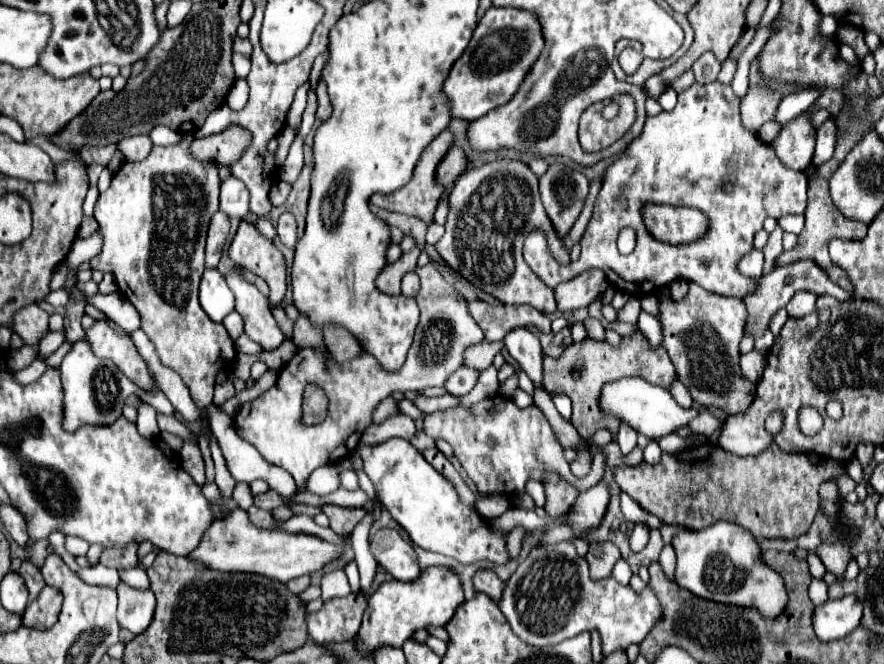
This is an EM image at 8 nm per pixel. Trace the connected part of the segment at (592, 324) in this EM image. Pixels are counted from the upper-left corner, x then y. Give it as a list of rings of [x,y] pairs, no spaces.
[[[586,318],[582,324],[586,326],[586,334],[588,334],[588,338],[592,338],[592,340],[600,340],[600,342],[606,340],[606,330],[604,330],[604,326],[602,326],[600,320],[596,320],[596,318]]]

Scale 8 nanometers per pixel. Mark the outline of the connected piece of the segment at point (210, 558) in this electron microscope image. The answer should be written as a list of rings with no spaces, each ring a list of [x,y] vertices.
[[[234,510],[228,518],[218,520],[212,524],[212,528],[206,532],[204,542],[198,544],[192,554],[188,554],[188,560],[200,562],[202,566],[210,570],[222,570],[222,572],[248,572],[266,576],[270,580],[288,582],[292,578],[316,572],[330,560],[344,554],[344,546],[330,544],[326,540],[320,540],[310,534],[286,534],[286,532],[270,532],[256,528],[244,510]]]

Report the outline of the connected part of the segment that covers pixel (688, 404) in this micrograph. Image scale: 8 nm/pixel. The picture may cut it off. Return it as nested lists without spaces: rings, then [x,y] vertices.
[[[676,380],[674,384],[672,384],[672,396],[674,396],[674,400],[682,406],[682,408],[692,408],[692,396],[688,394],[688,388],[680,382],[680,380]]]

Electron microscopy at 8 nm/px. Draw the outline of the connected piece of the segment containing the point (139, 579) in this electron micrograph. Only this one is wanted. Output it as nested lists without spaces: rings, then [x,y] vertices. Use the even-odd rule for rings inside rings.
[[[136,566],[134,570],[122,570],[122,572],[120,572],[120,578],[122,578],[124,584],[134,586],[136,590],[138,590],[138,588],[140,588],[140,590],[150,588],[150,586],[148,586],[148,576],[146,576],[144,568],[140,568],[140,566]]]

